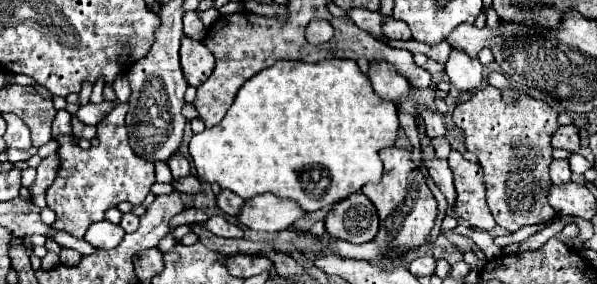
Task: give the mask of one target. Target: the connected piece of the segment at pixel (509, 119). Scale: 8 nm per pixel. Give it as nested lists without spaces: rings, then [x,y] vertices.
[[[487,86],[475,92],[467,102],[455,106],[453,122],[463,130],[465,148],[479,158],[479,166],[485,172],[487,204],[495,222],[515,232],[521,226],[545,224],[555,218],[555,210],[547,204],[547,184],[549,164],[553,160],[551,152],[551,132],[559,128],[559,110],[551,108],[543,100],[535,100],[517,90],[517,102],[513,106],[503,104],[501,92]]]

